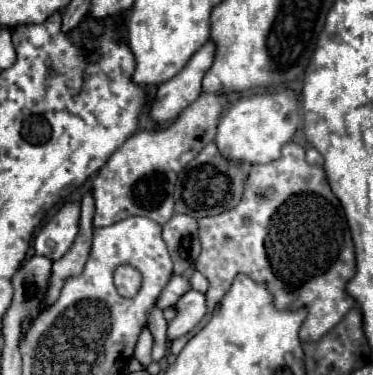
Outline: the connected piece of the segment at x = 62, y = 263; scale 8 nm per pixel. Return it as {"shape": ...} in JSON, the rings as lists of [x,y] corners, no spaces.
{"shape":[[[87,193],[81,199],[81,221],[79,221],[79,233],[75,237],[75,243],[61,259],[53,261],[51,283],[49,283],[45,307],[49,307],[59,297],[59,291],[67,277],[79,275],[83,271],[83,267],[89,259],[89,253],[91,253],[91,225],[93,225],[93,197],[91,197],[91,193]]]}

